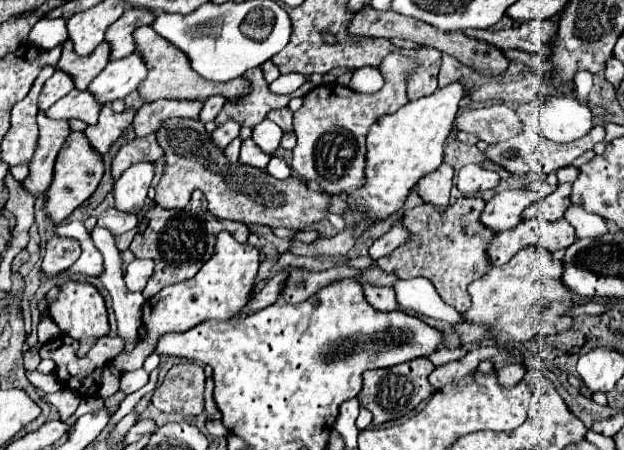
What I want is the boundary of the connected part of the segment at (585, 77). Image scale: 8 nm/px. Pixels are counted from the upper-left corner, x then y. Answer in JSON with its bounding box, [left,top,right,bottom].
[575,73,593,103]

